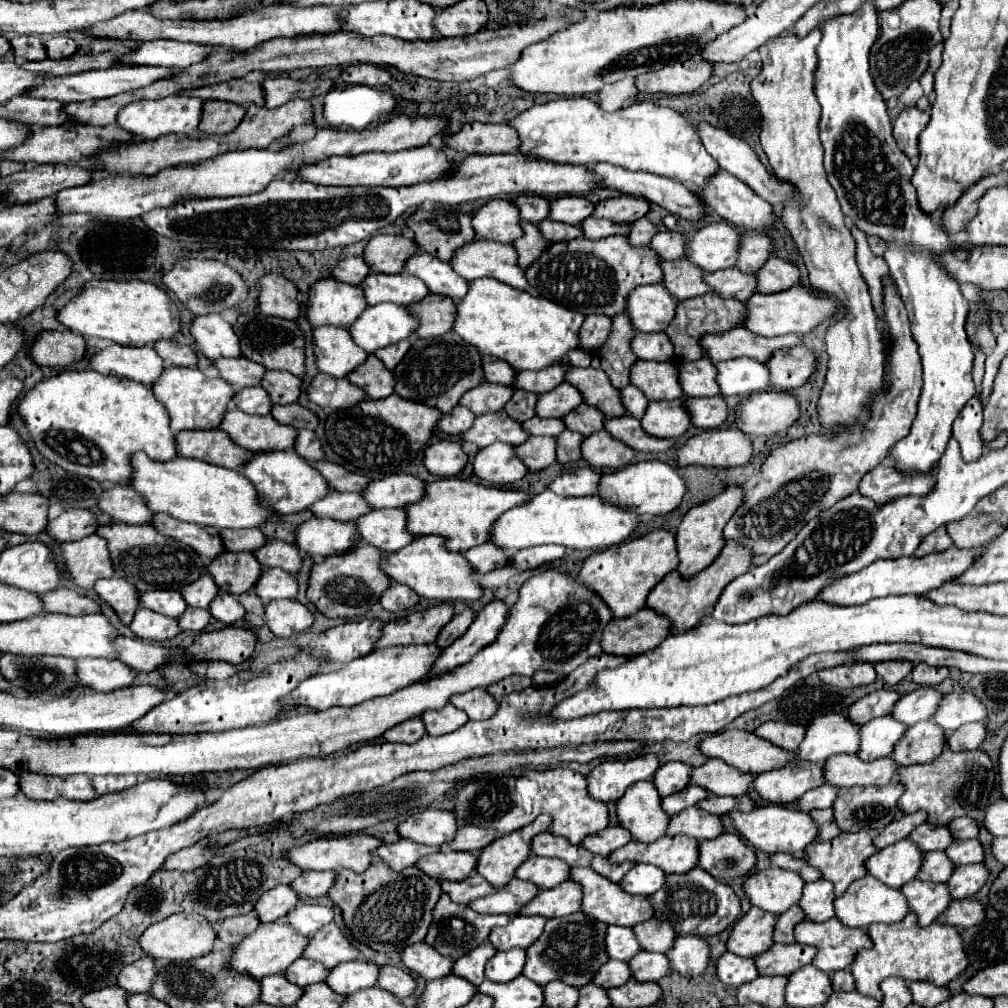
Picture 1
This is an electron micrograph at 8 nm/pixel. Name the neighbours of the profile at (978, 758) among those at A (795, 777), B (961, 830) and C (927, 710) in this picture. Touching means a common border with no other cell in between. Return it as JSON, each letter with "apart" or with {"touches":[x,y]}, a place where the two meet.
{"A":"apart","B":{"touches":[958,817]},"C":"apart"}

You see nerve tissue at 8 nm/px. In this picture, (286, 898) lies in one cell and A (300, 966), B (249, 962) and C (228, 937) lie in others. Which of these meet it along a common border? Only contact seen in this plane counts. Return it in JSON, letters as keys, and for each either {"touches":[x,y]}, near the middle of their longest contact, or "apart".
{"A":"apart","B":{"touches":[272,921]},"C":{"touches":[258,915]}}

